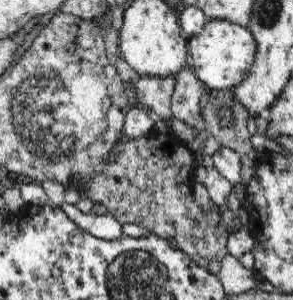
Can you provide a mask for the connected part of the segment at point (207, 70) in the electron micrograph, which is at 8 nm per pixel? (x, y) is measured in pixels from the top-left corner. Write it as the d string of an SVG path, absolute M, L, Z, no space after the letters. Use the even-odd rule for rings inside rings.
M208 20L199 34L188 36L190 65L199 80L213 92L232 89L243 83L256 56L256 41L252 32L229 20Z

